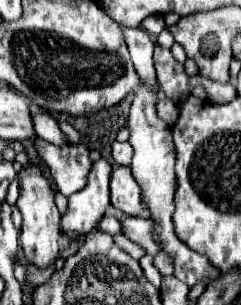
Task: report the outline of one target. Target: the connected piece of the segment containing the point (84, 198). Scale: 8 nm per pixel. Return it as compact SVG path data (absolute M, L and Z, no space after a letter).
M105 159L93 163L87 187L67 199L67 211L61 215L61 235L65 241L75 241L91 233L111 207L109 201L111 165Z

